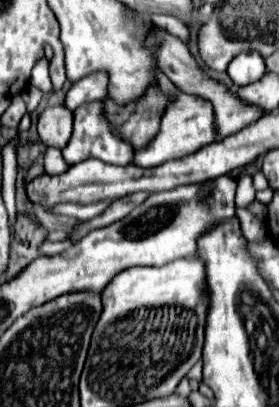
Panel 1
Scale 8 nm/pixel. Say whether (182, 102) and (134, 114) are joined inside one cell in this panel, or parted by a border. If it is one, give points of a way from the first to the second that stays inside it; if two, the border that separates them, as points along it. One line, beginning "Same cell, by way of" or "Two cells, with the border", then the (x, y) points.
Two cells, with the border (135, 152), (143, 149), (156, 137), (161, 127), (161, 118), (168, 106), (169, 97), (156, 86)

